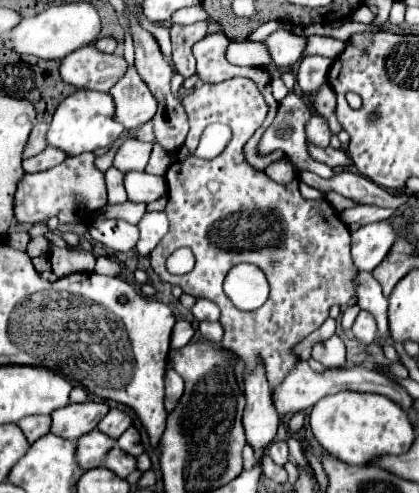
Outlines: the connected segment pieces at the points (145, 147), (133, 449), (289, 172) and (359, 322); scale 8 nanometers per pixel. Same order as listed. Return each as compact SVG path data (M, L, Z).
M136 139L126 141L120 151L114 157L114 167L122 173L130 173L130 171L144 171L150 159L150 151L152 151L154 143L142 143Z
M134 427L126 429L116 443L118 443L118 447L120 447L122 451L126 451L126 453L132 455L132 457L138 457L138 455L144 451L144 447L142 447L142 443L140 443L140 433L138 433Z
M288 159L268 165L264 173L268 177L272 177L274 181L278 181L278 183L290 183L294 179L294 167L292 167L292 163Z
M360 311L356 321L354 321L354 325L352 325L352 333L362 343L372 343L374 337L376 337L376 319L372 317L372 313Z

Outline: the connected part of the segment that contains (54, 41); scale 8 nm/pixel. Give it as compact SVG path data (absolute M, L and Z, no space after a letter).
M70 3L60 7L50 7L40 15L22 19L16 29L10 31L6 47L18 55L34 55L40 59L64 59L68 53L96 41L100 35L100 17L90 3Z

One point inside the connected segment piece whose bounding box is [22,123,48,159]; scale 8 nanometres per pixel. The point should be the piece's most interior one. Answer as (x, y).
(35, 145)

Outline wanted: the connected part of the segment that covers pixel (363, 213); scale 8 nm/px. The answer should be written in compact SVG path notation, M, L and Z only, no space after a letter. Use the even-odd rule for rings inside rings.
M354 205L352 209L344 209L344 213L340 217L346 225L352 225L352 223L366 225L366 223L374 223L374 221L380 221L380 219L384 221L390 215L394 215L392 209L380 209L380 207L374 207L374 205Z

